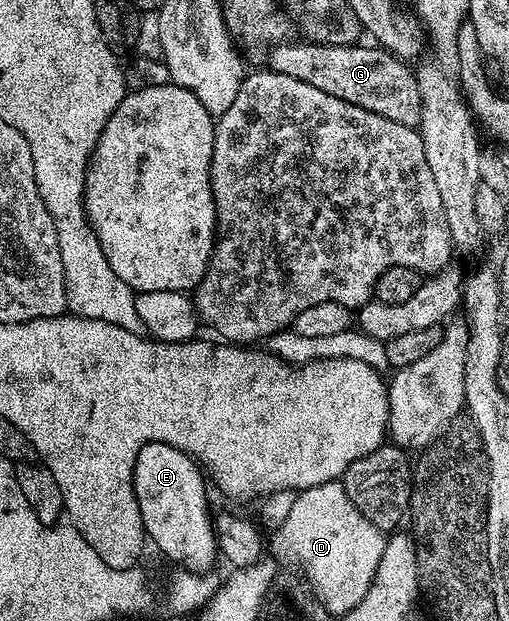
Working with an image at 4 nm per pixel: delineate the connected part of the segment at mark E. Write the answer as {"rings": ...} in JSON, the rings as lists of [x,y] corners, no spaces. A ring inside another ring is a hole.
{"rings":[[[150,442],[142,446],[142,450],[134,462],[132,481],[138,510],[142,514],[145,537],[151,543],[153,540],[157,550],[166,559],[173,560],[181,569],[201,574],[211,573],[213,571],[212,563],[218,560],[216,530],[213,517],[211,515],[208,517],[208,492],[204,489],[206,476],[199,463],[174,446],[162,442]]]}

